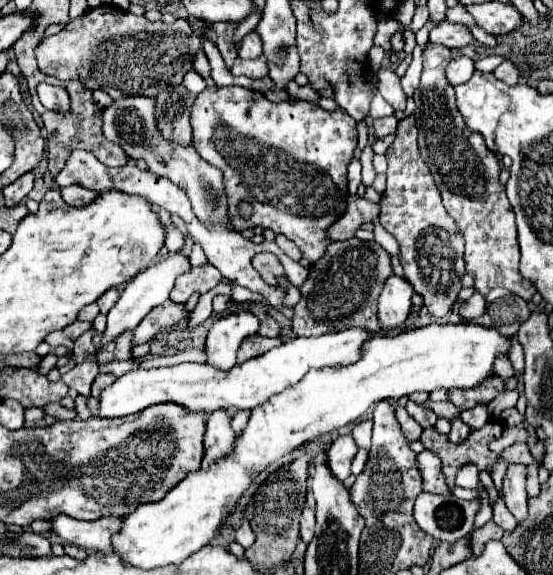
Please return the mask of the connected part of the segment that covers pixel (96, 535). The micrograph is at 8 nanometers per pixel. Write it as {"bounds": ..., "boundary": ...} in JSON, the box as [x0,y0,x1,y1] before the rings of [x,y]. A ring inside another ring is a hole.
{"bounds":[52,515,122,551],"boundary":[[[66,515],[52,519],[52,531],[72,545],[88,551],[112,549],[112,535],[122,529],[122,517],[102,517],[98,521],[78,521]]]}

